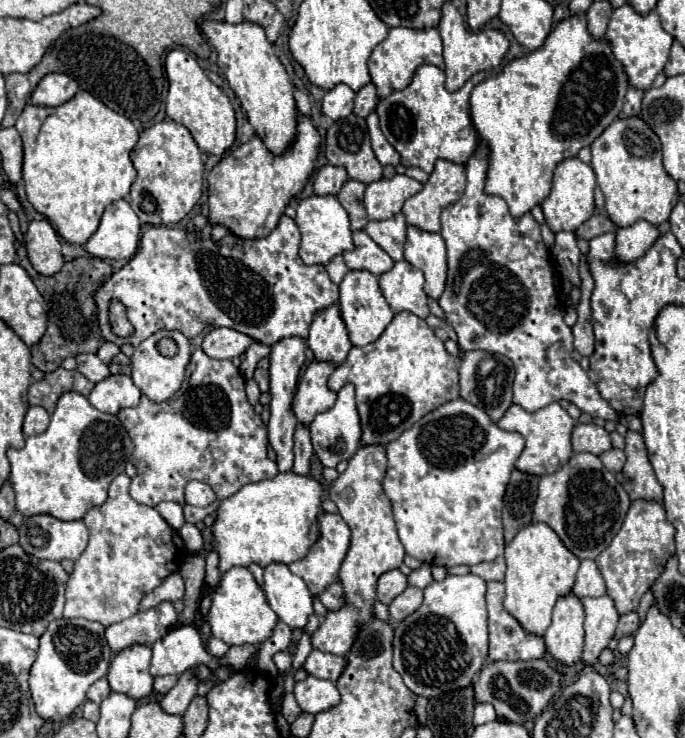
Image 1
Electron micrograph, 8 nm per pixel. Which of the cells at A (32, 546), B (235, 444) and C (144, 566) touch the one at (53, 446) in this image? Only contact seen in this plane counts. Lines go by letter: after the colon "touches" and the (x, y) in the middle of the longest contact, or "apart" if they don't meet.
A: touches (52, 516)
B: touches (127, 435)
C: touches (106, 495)

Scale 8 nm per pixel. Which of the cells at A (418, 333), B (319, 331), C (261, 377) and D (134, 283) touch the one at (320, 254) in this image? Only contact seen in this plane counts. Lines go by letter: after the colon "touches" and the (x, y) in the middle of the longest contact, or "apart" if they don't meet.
A: apart
B: apart
C: apart
D: touches (298, 248)

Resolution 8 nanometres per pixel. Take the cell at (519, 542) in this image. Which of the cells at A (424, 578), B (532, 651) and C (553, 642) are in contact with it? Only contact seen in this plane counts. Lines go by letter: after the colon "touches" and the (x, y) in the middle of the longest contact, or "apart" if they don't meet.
A: apart
B: touches (515, 617)
C: touches (552, 612)

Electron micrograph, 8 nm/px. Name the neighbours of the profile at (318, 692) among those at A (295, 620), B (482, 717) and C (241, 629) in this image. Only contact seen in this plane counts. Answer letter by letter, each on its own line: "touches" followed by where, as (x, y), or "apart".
A: apart
B: apart
C: apart

